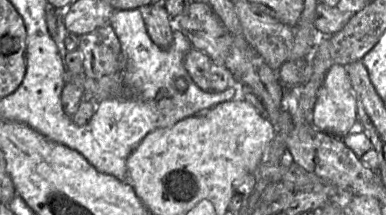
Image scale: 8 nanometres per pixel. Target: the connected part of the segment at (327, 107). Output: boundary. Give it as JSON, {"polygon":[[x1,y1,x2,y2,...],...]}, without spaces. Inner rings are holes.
{"polygon":[[335,64,318,92,312,124,323,132,347,136,357,120,357,100,347,68]]}

